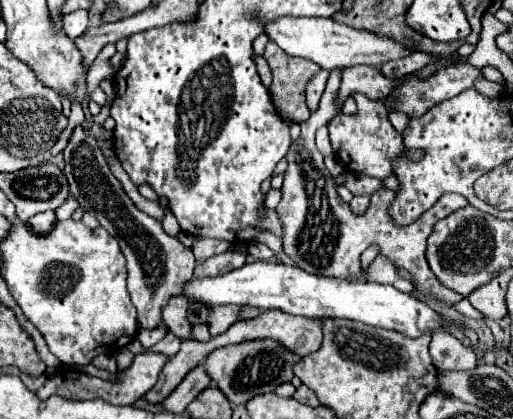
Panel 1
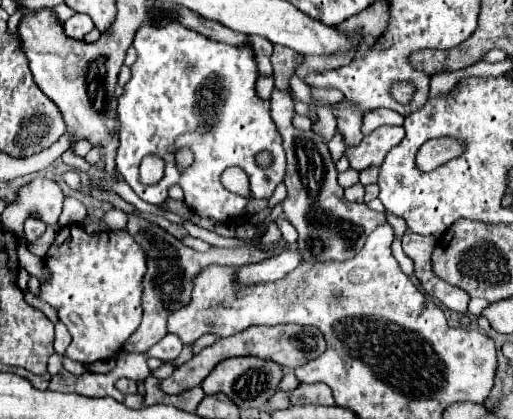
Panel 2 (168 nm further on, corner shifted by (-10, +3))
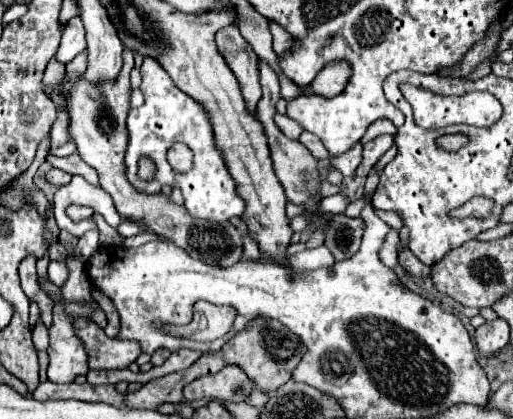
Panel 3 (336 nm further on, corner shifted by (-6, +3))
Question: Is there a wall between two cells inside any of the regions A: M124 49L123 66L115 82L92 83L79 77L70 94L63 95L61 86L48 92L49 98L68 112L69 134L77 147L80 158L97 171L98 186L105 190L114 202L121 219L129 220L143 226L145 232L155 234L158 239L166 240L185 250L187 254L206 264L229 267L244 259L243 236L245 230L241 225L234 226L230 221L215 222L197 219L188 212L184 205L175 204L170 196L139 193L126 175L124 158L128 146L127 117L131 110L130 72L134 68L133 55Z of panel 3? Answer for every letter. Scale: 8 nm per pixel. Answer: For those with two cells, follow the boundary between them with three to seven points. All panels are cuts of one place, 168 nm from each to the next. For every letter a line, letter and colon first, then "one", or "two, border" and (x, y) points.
A: one

